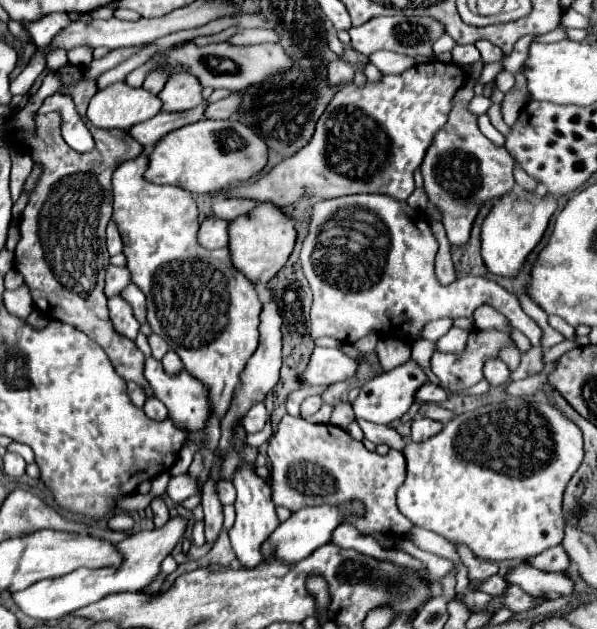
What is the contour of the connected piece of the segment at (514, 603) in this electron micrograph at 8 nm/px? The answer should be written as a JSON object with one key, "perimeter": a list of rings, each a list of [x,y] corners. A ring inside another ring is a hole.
{"perimeter":[[[509,585],[505,597],[493,597],[493,601],[489,603],[487,611],[489,611],[489,613],[497,613],[497,609],[499,609],[501,605],[505,605],[505,607],[509,607],[509,609],[515,611],[515,613],[523,613],[525,609],[531,609],[533,601],[535,601],[535,599],[529,597],[525,591],[521,591],[519,587]]]}

